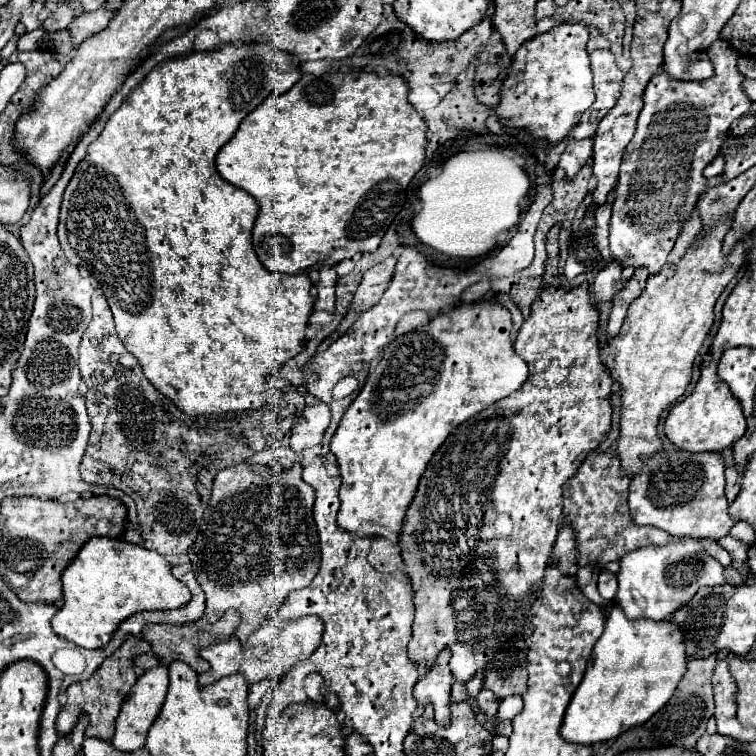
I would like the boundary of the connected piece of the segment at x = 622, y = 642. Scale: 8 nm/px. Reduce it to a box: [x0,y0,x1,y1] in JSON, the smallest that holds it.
[560,607,686,745]

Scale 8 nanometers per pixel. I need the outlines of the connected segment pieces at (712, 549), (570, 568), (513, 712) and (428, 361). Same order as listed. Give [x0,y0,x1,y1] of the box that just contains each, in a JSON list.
[[700,539,730,567],[550,525,578,577],[498,695,523,719],[330,299,528,543]]

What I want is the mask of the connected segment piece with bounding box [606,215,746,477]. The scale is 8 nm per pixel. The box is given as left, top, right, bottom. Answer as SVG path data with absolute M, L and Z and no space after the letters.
M732 215L722 223L714 225L712 231L708 231L704 237L698 235L698 239L690 245L686 255L680 259L676 267L662 267L662 273L648 279L646 289L642 295L630 305L630 313L620 329L620 333L608 343L608 355L606 355L606 369L614 377L614 385L620 385L618 397L620 397L620 437L616 445L616 455L620 459L620 471L628 477L634 477L642 471L642 465L646 465L644 457L654 457L662 451L662 441L658 437L658 419L660 413L672 405L672 401L678 401L690 379L692 379L692 363L698 355L698 349L702 347L704 337L708 335L712 323L714 323L714 303L724 291L724 287L730 283L730 279L738 273L740 265L746 257L744 243L738 243L730 255L722 253L722 239L730 227Z

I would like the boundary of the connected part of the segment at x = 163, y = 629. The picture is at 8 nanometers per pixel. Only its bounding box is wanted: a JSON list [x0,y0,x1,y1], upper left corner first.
[134,609,240,673]

